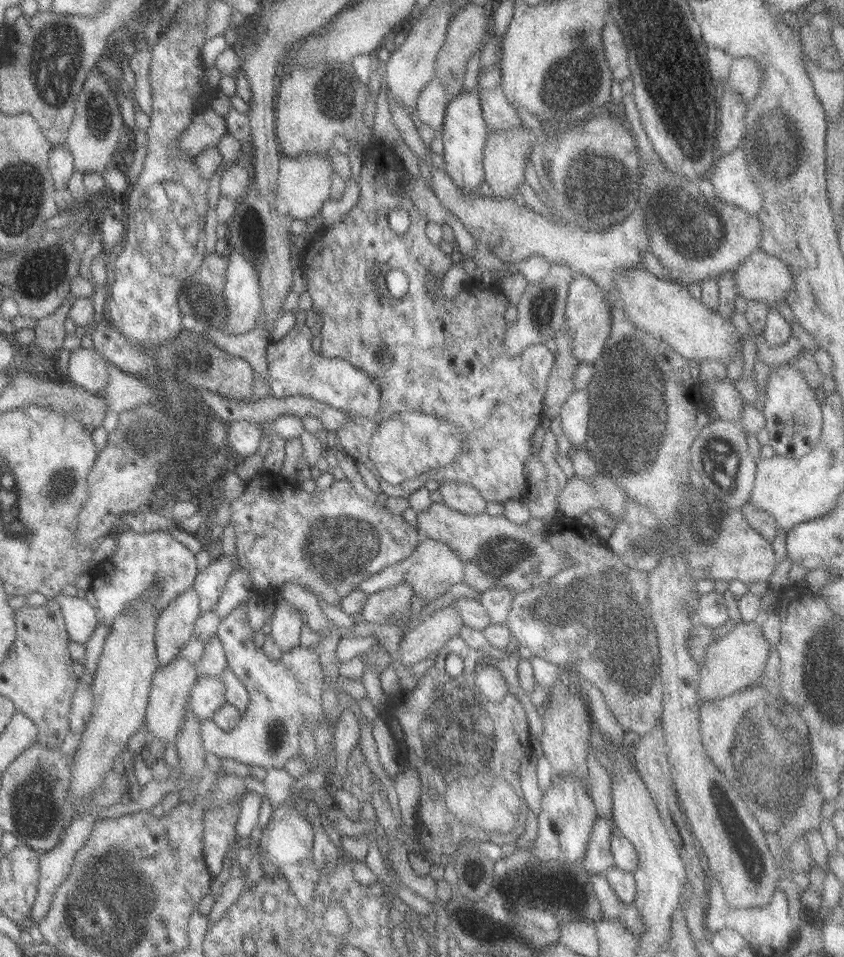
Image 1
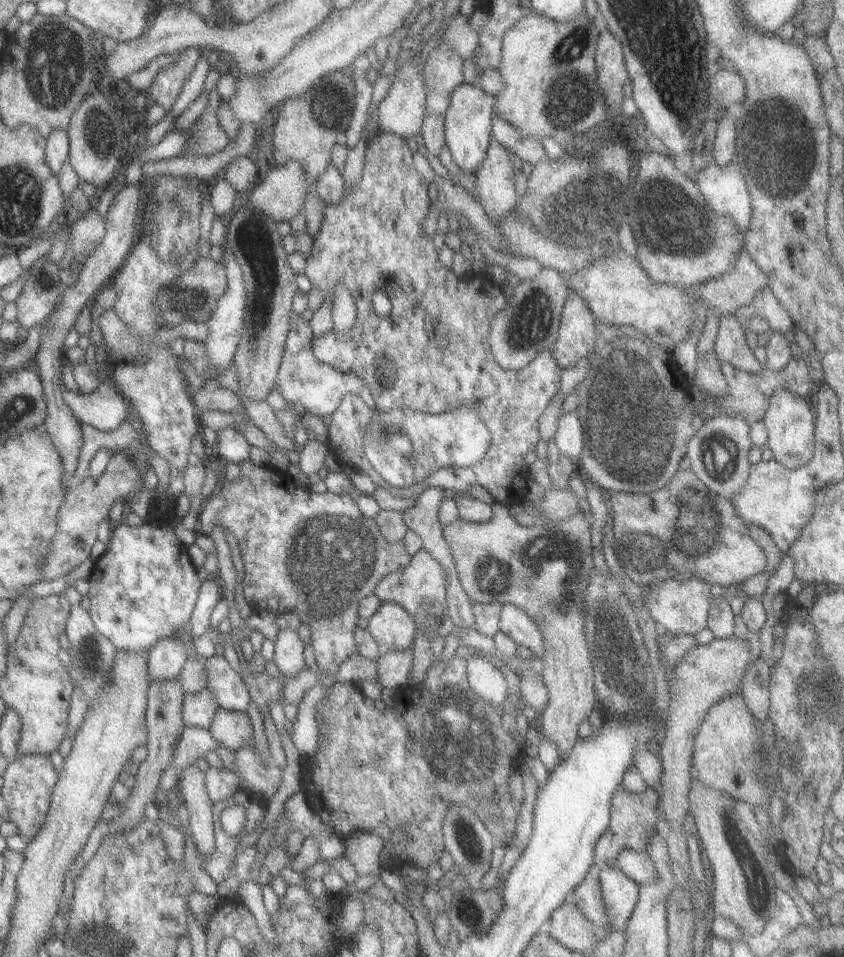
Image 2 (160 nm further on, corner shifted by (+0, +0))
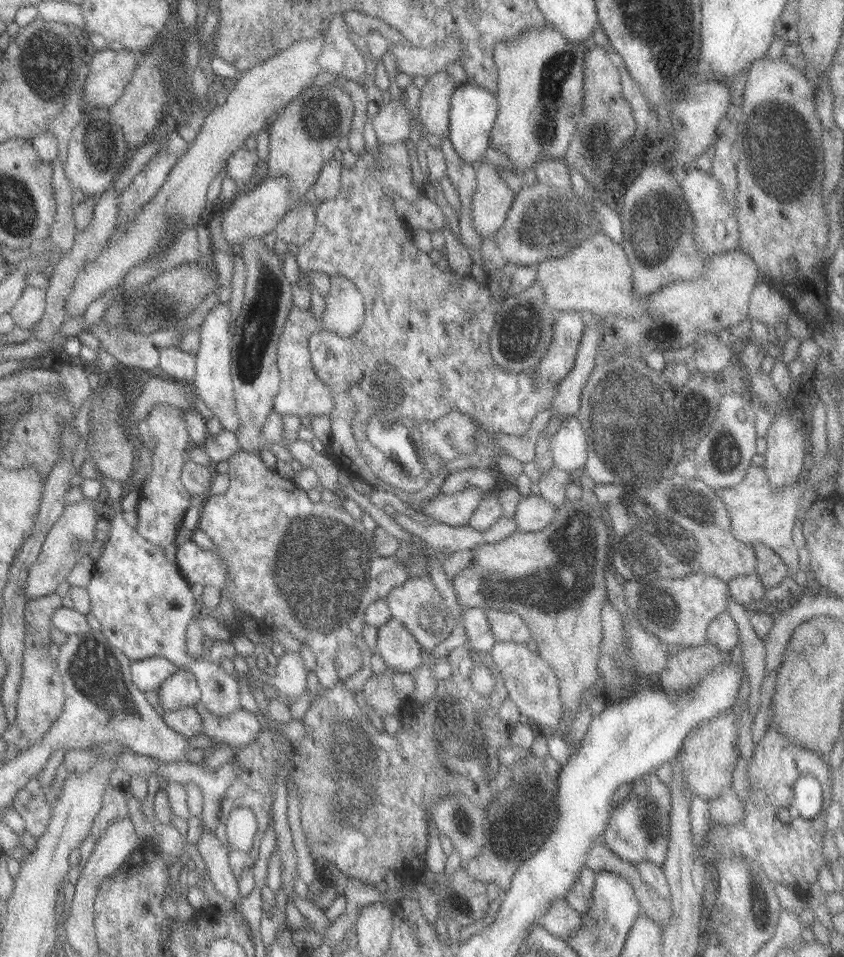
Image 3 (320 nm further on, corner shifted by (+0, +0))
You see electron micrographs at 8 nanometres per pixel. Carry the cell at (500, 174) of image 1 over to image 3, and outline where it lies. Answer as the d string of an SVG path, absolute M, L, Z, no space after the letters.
M478 162L474 167L470 217L476 235L483 242L485 238L492 238L500 230L514 192L500 179L497 166Z

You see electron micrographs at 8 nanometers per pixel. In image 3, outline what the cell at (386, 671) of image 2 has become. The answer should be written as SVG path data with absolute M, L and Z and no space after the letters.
M386 668L382 674L372 674L363 684L360 693L365 697L365 702L373 710L373 714L383 718L384 716L395 716L403 702L395 694L392 682L399 676Z

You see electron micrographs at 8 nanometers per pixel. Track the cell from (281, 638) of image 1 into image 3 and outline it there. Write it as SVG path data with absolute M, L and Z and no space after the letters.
M283 653L273 669L273 676L270 679L265 679L264 683L271 685L276 690L278 699L282 697L287 704L291 704L298 697L306 696L306 670L298 653Z

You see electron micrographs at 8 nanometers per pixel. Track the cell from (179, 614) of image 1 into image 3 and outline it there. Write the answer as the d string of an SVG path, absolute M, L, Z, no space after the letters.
M152 656L138 661L130 661L130 679L141 692L156 691L158 686L176 669L177 667L166 658Z

